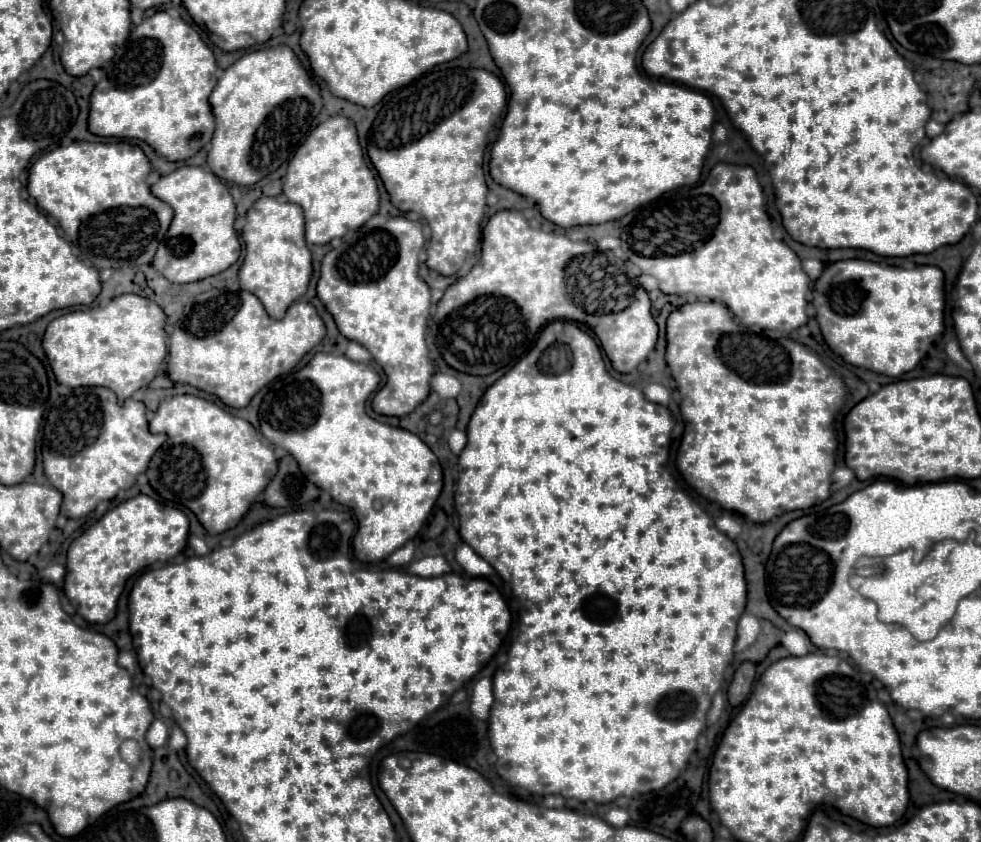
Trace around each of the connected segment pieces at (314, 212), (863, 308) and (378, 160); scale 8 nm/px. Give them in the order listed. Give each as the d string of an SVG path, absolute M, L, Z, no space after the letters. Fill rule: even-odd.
M333 116L319 124L309 138L299 146L297 154L291 158L287 174L283 178L283 194L289 202L299 204L305 214L305 238L307 244L329 244L333 238L345 236L349 230L361 228L379 210L379 188L373 170L365 164L365 156L357 138L357 128L351 118Z
M841 260L841 262L829 264L825 268L825 272L821 274L821 278L815 282L813 306L817 310L817 322L821 326L821 334L835 354L839 354L843 360L847 360L853 366L863 366L867 370L897 378L897 376L913 370L921 362L921 358L927 354L927 350L935 342L935 338L939 338L945 330L945 324L943 324L943 318L945 318L945 314L943 314L943 310L945 310L945 276L943 276L943 270L937 266L917 266L915 270L905 270L905 268L895 268L895 266L879 266L879 264L867 262L867 260Z
M445 68L427 72L421 76L421 80L397 90L387 98L367 136L367 154L377 168L393 206L403 212L419 212L429 222L433 244L427 246L425 264L433 270L439 270L443 276L453 276L459 272L465 260L479 248L481 220L487 206L487 184L483 174L487 134L507 104L505 86L499 78L495 78L495 74L481 68Z

